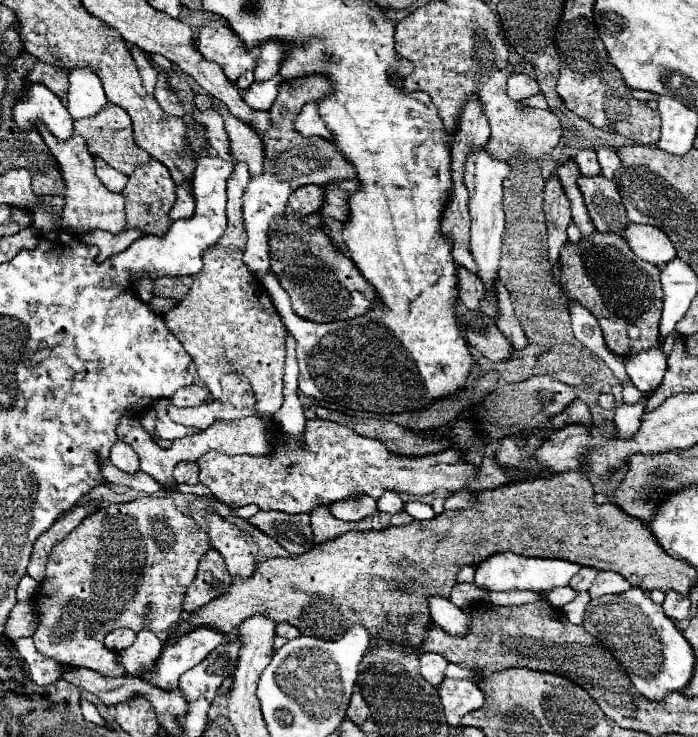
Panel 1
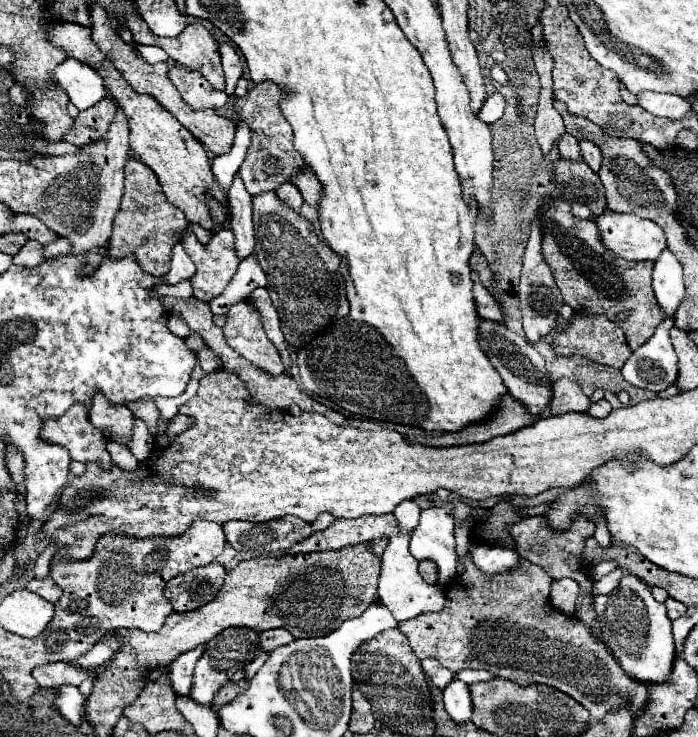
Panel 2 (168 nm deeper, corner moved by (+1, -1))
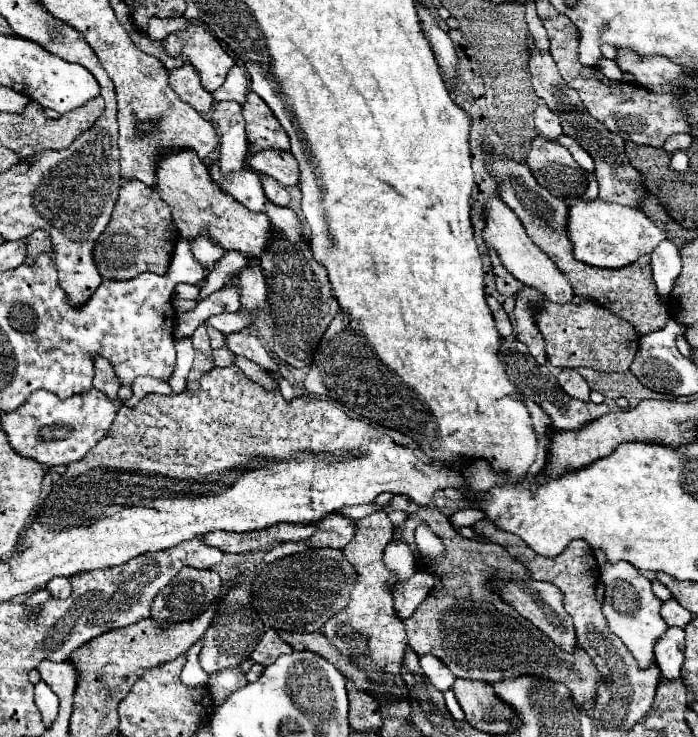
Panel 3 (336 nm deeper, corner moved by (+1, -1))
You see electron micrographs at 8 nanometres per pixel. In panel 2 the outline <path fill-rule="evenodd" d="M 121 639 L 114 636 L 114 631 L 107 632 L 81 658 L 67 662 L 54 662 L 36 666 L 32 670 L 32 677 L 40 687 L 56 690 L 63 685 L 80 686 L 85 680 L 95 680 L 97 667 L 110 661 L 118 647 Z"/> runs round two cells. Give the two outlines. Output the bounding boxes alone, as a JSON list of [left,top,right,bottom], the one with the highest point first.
[[69,631,121,671],[32,662,97,690]]

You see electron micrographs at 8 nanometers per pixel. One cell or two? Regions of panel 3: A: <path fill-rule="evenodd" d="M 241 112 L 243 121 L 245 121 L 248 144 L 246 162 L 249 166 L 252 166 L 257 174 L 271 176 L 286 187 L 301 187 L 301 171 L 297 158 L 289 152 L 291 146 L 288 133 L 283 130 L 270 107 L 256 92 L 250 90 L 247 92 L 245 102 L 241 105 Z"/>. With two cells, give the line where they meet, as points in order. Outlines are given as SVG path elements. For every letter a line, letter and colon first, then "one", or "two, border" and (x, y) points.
A: two, border (288, 152), (285, 150), (264, 149), (261, 152), (248, 156)

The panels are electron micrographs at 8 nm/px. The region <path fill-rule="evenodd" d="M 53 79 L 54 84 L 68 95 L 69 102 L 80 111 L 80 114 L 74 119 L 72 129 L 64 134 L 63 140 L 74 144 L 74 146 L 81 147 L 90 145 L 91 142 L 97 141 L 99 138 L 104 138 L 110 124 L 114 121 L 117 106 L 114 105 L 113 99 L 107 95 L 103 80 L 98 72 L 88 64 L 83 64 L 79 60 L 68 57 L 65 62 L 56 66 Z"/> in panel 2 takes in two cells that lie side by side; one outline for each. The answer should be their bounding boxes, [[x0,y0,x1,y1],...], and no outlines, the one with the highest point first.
[[53,57,107,111],[63,95,117,147]]

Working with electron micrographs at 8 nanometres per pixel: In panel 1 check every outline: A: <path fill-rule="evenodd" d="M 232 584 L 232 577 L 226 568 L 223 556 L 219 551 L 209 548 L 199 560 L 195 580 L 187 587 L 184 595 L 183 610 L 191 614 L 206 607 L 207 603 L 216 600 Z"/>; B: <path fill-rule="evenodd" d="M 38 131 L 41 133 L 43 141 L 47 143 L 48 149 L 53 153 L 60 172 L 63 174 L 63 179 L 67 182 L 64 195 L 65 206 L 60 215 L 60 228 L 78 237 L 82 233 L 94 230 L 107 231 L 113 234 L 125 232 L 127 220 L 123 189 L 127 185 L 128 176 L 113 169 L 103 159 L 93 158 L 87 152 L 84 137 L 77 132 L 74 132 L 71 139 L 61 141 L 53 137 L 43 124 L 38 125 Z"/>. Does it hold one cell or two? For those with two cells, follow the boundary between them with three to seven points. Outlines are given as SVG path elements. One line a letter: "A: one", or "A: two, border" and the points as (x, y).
A: one
B: two, border (94, 158), (93, 166), (96, 176), (111, 191), (122, 194)

